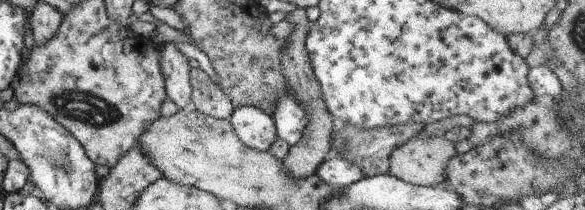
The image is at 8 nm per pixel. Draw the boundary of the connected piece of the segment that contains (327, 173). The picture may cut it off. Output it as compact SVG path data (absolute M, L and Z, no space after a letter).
M333 154L317 166L314 174L322 182L338 189L364 178L361 176L361 170L355 164Z

